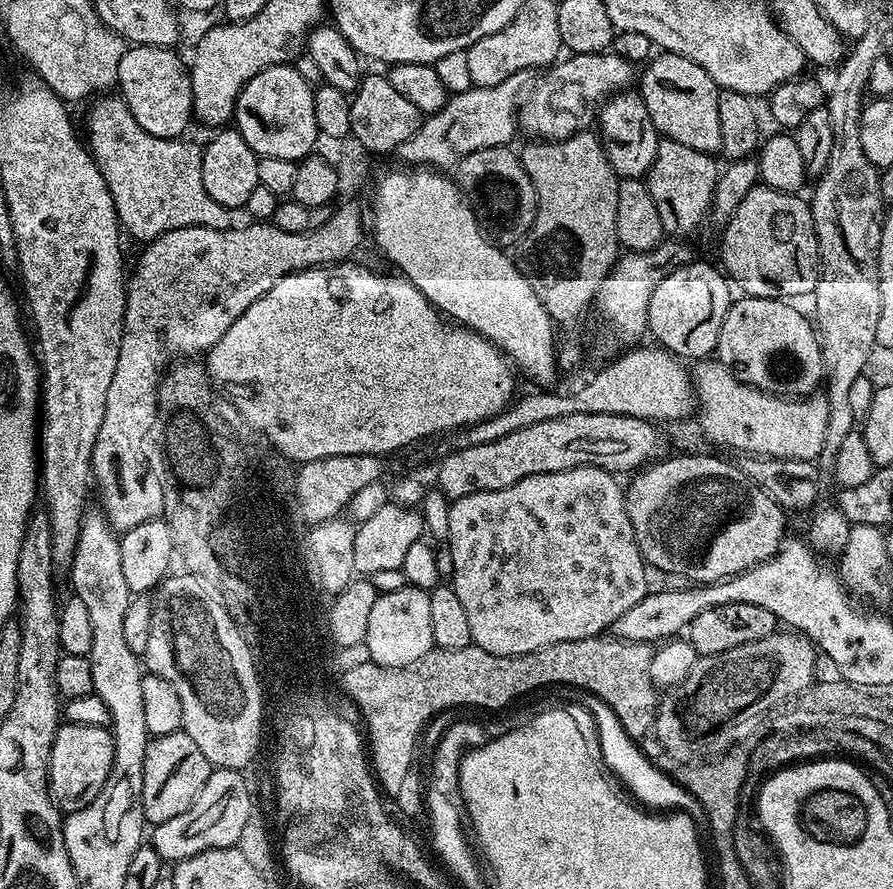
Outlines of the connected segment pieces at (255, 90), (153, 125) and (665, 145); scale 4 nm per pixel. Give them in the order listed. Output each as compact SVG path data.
M279 64L254 74L236 100L235 131L246 138L250 150L254 150L259 157L303 160L315 149L312 147L318 141L313 91L313 85L306 83L295 66Z
M149 44L125 47L122 62L118 62L116 84L130 114L134 114L134 122L138 122L146 134L174 140L183 137L188 123L193 123L192 74L185 57L183 60L176 50Z
M661 139L656 146L656 157L650 166L646 183L654 206L658 206L658 218L662 218L665 233L672 238L688 238L700 228L712 206L712 195L718 175L718 164L707 152L690 150L682 142Z

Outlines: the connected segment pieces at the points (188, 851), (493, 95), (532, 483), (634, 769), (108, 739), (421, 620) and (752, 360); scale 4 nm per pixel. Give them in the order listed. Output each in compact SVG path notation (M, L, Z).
M217 768L186 814L178 814L178 818L170 818L170 822L162 822L151 829L150 846L165 862L179 862L215 848L237 847L242 830L254 811L252 804L254 797L246 792L243 771Z
M519 72L510 74L506 82L498 82L498 86L493 88L473 86L465 92L449 95L448 102L442 106L442 110L425 115L417 132L406 138L406 142L402 142L398 149L398 156L404 159L401 161L408 166L452 170L466 154L483 148L511 145L512 135L517 135L518 132L518 101L529 80L528 72Z
M571 468L570 470L551 472L550 474L530 474L530 478L522 478L522 482L514 482L514 486L506 486L502 490L486 490L485 492L466 494L466 498L458 498L449 503L450 530L448 531L446 547L450 550L450 554L454 554L454 574L450 578L450 587L454 590L454 594L458 594L458 598L462 602L462 607L466 610L466 619L470 622L472 642L476 647L482 650L490 650L490 654L498 654L499 656L525 656L534 650L542 650L542 646L554 646L554 642L574 642L582 638L598 636L605 630L611 629L612 623L618 618L622 618L622 614L626 614L626 610L630 610L630 606L638 606L638 602L642 602L642 598L648 595L650 591L650 585L648 585L649 569L645 565L644 555L641 554L640 547L636 545L632 514L629 501L626 499L625 489L623 492L620 489L619 482L616 480L619 479L613 473L607 472L604 468Z
M565 687L563 692L566 699L577 700L577 702L592 715L592 720L596 723L597 730L600 731L598 751L602 757L603 763L606 765L607 771L611 773L617 781L632 780L633 793L631 792L631 795L635 797L641 805L651 806L656 810L684 812L695 822L697 829L707 829L708 819L704 813L704 807L688 793L687 789L674 780L667 771L664 773L662 769L655 768L655 766L648 761L647 754L628 737L626 730L622 726L622 722L614 714L614 710L610 710L610 706L606 706L606 702L602 702L602 698L598 698L589 692L584 692L580 688Z
M61 723L48 763L48 790L61 813L86 807L102 790L114 758L112 733L107 727Z
M406 586L402 590L377 595L364 642L369 646L371 663L382 666L410 666L434 647L434 629L430 627L430 598L423 588Z
M745 296L733 299L718 334L715 355L743 384L772 396L813 395L825 379L820 338L813 321L784 298Z

